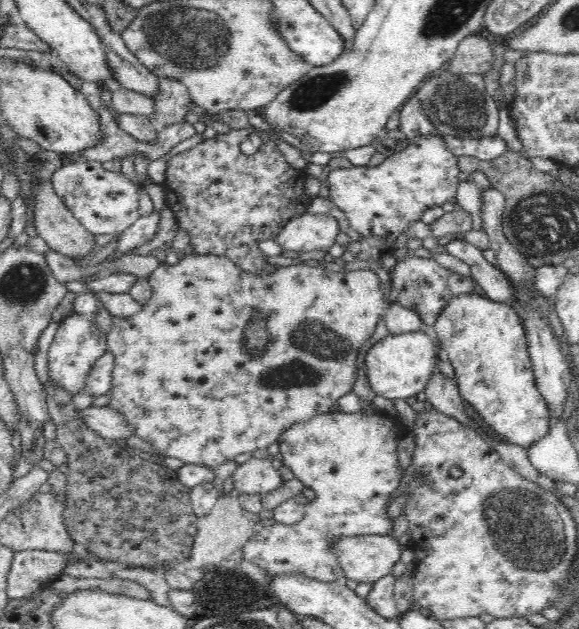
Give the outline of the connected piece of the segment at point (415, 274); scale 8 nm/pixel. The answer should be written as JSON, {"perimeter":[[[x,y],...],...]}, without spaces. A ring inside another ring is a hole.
{"perimeter":[[[400,257],[392,270],[392,283],[398,291],[397,301],[405,309],[414,311],[422,319],[423,333],[430,333],[439,319],[443,308],[455,297],[467,293],[475,293],[476,281],[471,275],[455,273],[442,265],[435,258]]]}

